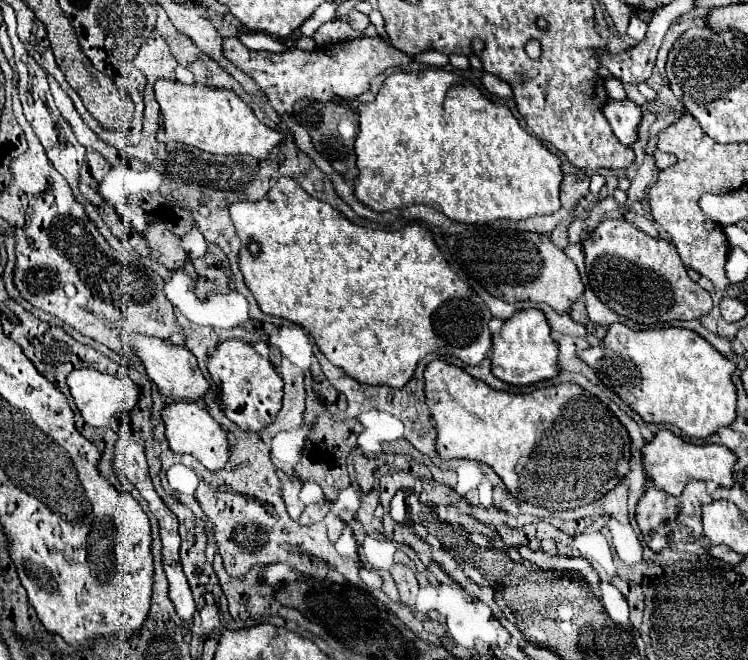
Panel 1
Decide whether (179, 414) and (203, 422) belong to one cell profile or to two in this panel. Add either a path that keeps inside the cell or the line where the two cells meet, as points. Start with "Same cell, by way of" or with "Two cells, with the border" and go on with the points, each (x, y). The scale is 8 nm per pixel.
Same cell, by way of (191, 420)

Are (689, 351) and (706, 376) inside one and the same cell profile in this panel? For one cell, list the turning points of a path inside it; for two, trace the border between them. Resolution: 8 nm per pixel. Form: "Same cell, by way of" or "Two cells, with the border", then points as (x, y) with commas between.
Same cell, by way of (695, 364)

